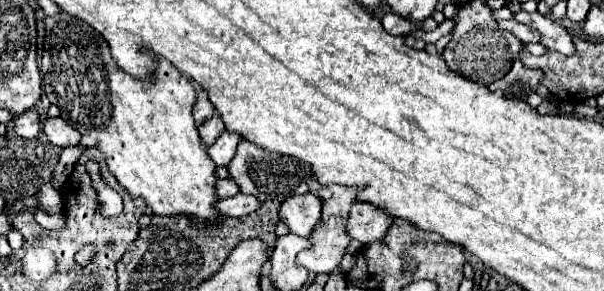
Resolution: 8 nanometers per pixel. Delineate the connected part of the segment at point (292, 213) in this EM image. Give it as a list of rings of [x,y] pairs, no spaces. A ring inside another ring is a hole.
[[[306,192],[302,196],[290,196],[282,200],[278,216],[290,228],[292,234],[310,236],[312,228],[320,220],[320,210],[322,210],[320,198]]]

